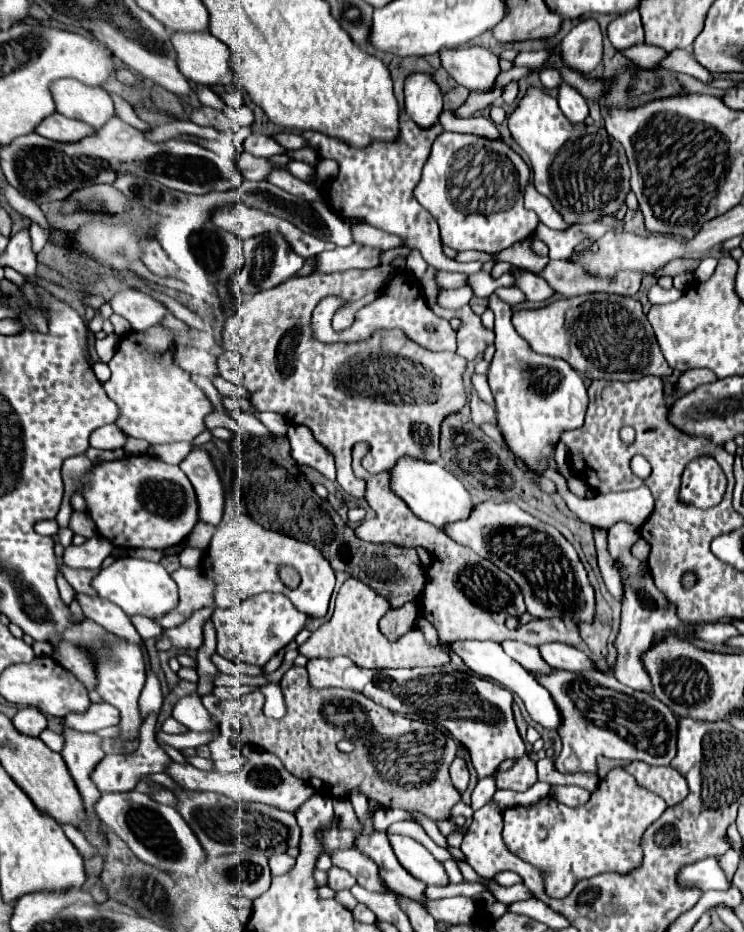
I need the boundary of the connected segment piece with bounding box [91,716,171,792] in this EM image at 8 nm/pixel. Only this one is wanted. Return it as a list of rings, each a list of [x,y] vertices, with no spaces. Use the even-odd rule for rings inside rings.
[[[149,716],[142,721],[140,726],[140,743],[137,748],[137,754],[133,756],[121,756],[121,754],[109,754],[105,756],[91,772],[91,780],[95,782],[95,786],[103,792],[129,792],[135,788],[135,784],[139,782],[139,776],[143,774],[160,773],[171,764],[171,758],[167,756],[167,752],[163,748],[157,746],[155,742],[155,722],[157,716]]]

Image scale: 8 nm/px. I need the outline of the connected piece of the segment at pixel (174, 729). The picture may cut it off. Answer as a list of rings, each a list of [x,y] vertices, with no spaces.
[[[173,718],[165,720],[163,726],[161,726],[161,730],[167,732],[167,734],[185,734],[185,732],[189,732],[187,726],[183,726],[181,722],[177,722],[177,720],[173,720]]]

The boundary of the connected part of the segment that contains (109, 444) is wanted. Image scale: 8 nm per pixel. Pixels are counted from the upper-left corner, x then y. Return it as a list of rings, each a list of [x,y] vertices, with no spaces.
[[[115,424],[101,426],[91,434],[91,446],[99,448],[99,450],[123,448],[125,442],[127,442],[127,436],[123,436],[123,432],[119,432],[119,428],[115,428]]]

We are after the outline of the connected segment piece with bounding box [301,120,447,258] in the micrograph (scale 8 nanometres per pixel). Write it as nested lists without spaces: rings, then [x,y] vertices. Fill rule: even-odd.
[[[409,120],[401,124],[401,136],[397,142],[371,144],[363,150],[347,148],[343,142],[319,132],[303,132],[301,136],[305,138],[307,148],[317,150],[319,158],[329,158],[339,164],[339,174],[325,180],[323,184],[327,186],[319,188],[323,200],[333,212],[339,212],[345,220],[359,220],[377,228],[381,226],[381,230],[399,236],[407,248],[417,248],[421,254],[441,254],[441,258],[447,258],[443,256],[439,240],[439,226],[413,196],[413,188],[419,182],[421,170],[431,152],[431,144],[441,132],[443,128],[439,122],[431,128],[419,128]]]

